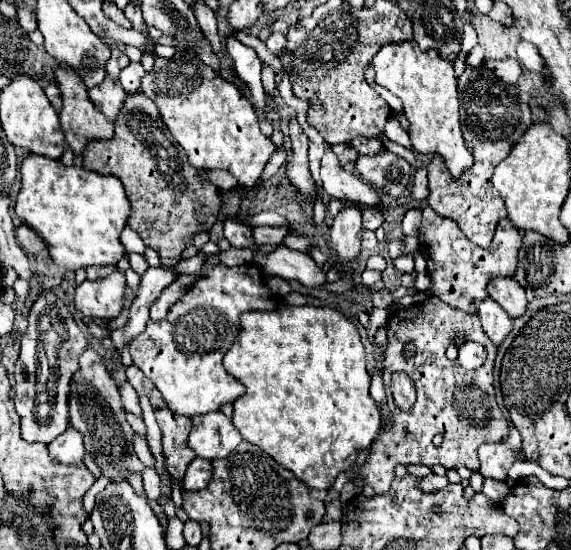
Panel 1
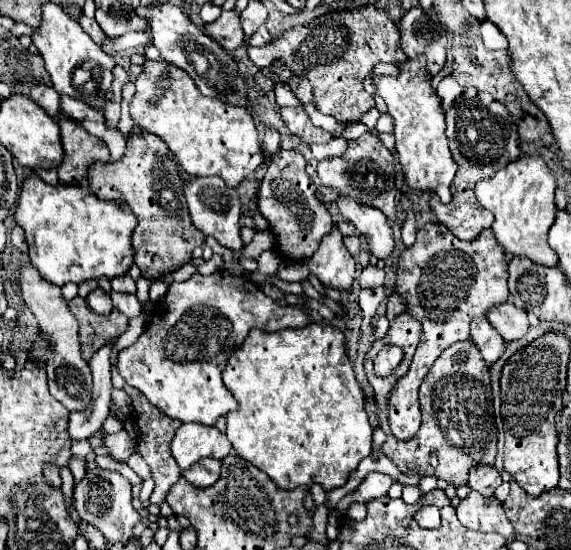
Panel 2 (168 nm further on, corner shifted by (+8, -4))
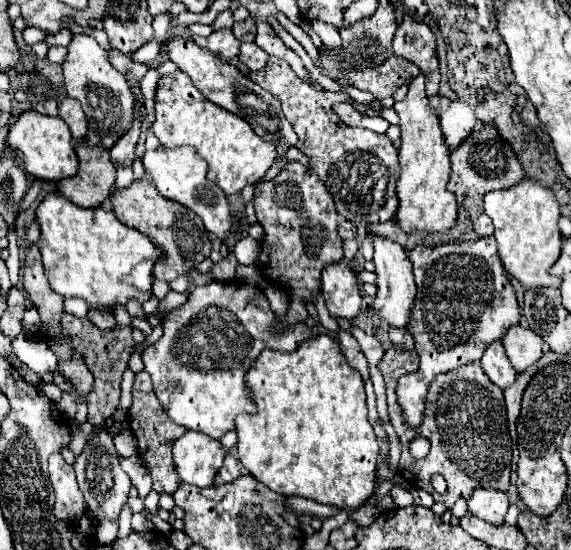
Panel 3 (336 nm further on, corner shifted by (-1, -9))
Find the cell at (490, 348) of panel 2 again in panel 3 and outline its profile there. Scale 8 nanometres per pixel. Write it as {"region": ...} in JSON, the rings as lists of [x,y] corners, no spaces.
{"region":[[[500,340],[496,344],[490,344],[486,348],[486,352],[484,352],[484,356],[482,356],[480,362],[482,362],[482,368],[488,374],[488,378],[496,386],[500,386],[502,390],[508,388],[514,382],[516,370],[512,368],[512,364],[510,364],[510,360],[508,360],[508,356],[506,356],[504,346],[502,346]]]}

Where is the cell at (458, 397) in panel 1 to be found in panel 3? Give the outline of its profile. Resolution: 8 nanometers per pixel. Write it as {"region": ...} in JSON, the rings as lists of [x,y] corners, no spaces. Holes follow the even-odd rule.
{"region":[[[390,344],[390,348],[384,352],[380,364],[378,364],[384,382],[386,382],[386,402],[388,402],[388,412],[390,412],[390,422],[400,438],[400,460],[398,460],[398,472],[400,476],[410,482],[414,488],[422,488],[426,492],[430,492],[436,502],[444,502],[446,508],[452,508],[454,502],[458,498],[470,498],[472,490],[476,486],[482,488],[498,488],[498,490],[508,490],[510,484],[510,434],[508,434],[508,426],[506,426],[506,408],[504,408],[504,394],[500,388],[496,388],[496,384],[492,384],[492,380],[488,380],[488,376],[484,376],[484,370],[480,366],[480,362],[472,362],[466,364],[458,370],[452,370],[452,378],[436,378],[430,388],[428,388],[428,396],[426,396],[426,418],[424,424],[420,426],[418,432],[412,432],[404,426],[404,420],[400,416],[400,406],[396,402],[396,382],[400,376],[416,372],[418,370],[418,354],[416,350],[402,350],[394,344]],[[416,436],[424,436],[430,442],[430,452],[426,458],[414,458],[410,454],[410,444]],[[432,474],[442,474],[444,480],[448,482],[448,490],[440,496],[438,492],[434,492],[434,488],[430,486],[430,478]]]}

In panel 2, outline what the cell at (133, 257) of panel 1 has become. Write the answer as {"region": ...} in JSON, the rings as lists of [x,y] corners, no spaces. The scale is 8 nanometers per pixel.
{"region":[[[125,275],[123,279],[113,279],[111,287],[113,291],[119,291],[119,293],[135,293],[135,281],[129,275]]]}

